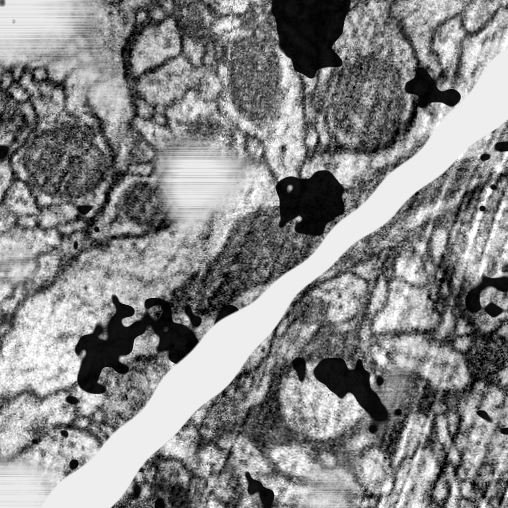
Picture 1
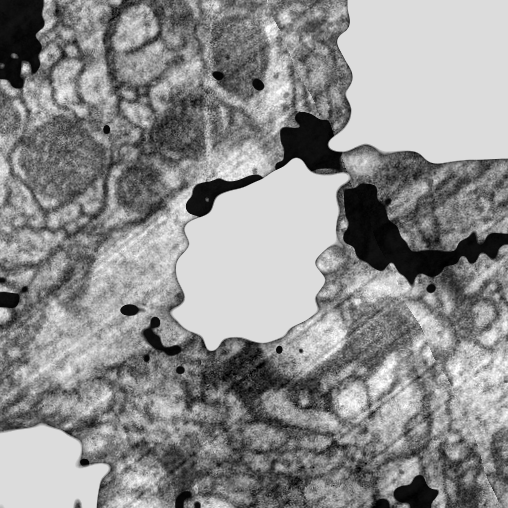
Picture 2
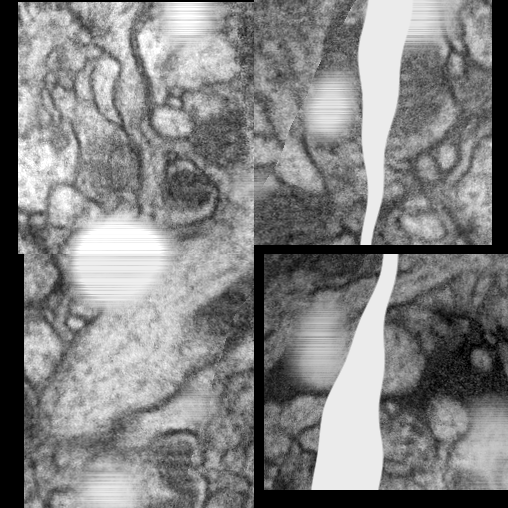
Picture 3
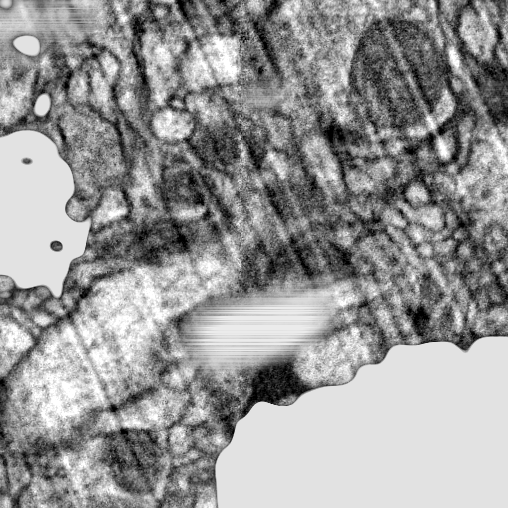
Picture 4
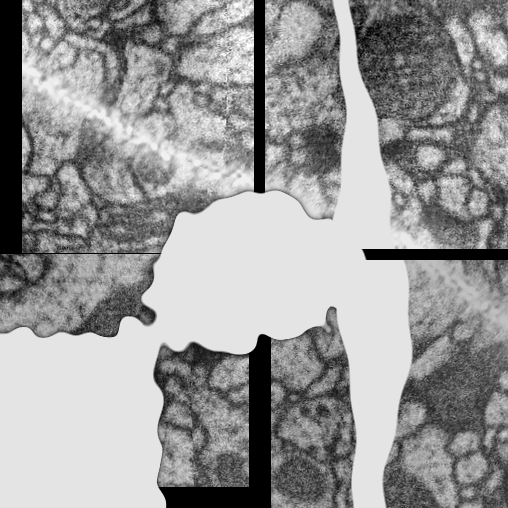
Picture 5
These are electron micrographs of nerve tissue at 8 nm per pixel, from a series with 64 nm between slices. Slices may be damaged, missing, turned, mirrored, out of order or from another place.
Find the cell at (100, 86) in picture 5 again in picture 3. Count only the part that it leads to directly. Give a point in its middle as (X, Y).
(106, 71)

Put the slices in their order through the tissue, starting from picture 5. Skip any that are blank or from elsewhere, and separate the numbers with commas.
5, 4, 3, 1, 2

